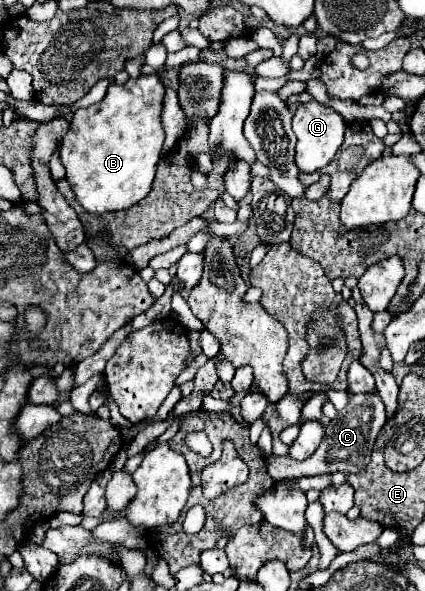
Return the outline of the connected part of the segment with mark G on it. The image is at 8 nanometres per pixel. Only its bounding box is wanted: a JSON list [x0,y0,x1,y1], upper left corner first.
[293,101,345,173]

